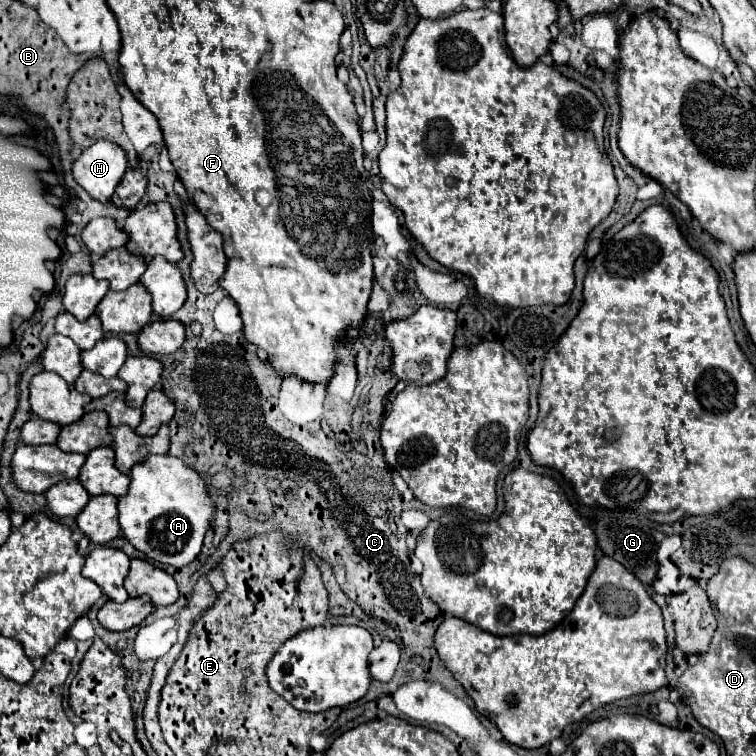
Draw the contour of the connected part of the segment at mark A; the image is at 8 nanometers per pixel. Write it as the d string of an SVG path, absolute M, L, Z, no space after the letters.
M151 455L145 457L145 461L137 463L135 469L129 473L131 483L127 495L119 497L119 525L125 539L139 551L143 551L147 557L167 563L173 567L185 567L189 565L201 551L205 531L211 527L213 521L213 501L209 499L209 491L205 487L205 481L199 477L195 469L191 469L181 459L169 457L169 455Z

